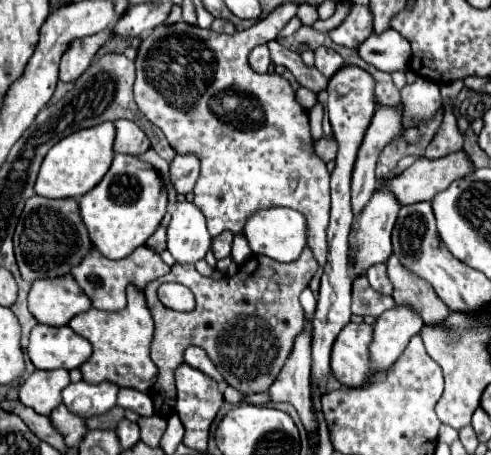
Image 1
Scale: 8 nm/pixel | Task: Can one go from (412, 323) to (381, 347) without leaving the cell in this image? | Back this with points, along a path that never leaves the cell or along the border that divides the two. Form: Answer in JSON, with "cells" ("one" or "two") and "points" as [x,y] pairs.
{"cells":"one","points":[[383,340]]}

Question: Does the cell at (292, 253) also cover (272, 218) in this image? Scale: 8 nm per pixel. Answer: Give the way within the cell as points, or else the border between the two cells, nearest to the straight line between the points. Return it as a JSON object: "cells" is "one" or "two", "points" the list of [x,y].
{"cells":"one","points":[[272,239]]}

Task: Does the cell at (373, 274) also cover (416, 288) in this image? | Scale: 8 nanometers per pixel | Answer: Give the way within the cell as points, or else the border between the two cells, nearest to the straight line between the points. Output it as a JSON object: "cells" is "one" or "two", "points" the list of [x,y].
{"cells":"two","points":[[385,263],[387,267],[388,277],[390,278],[391,284],[393,285],[392,296]]}

